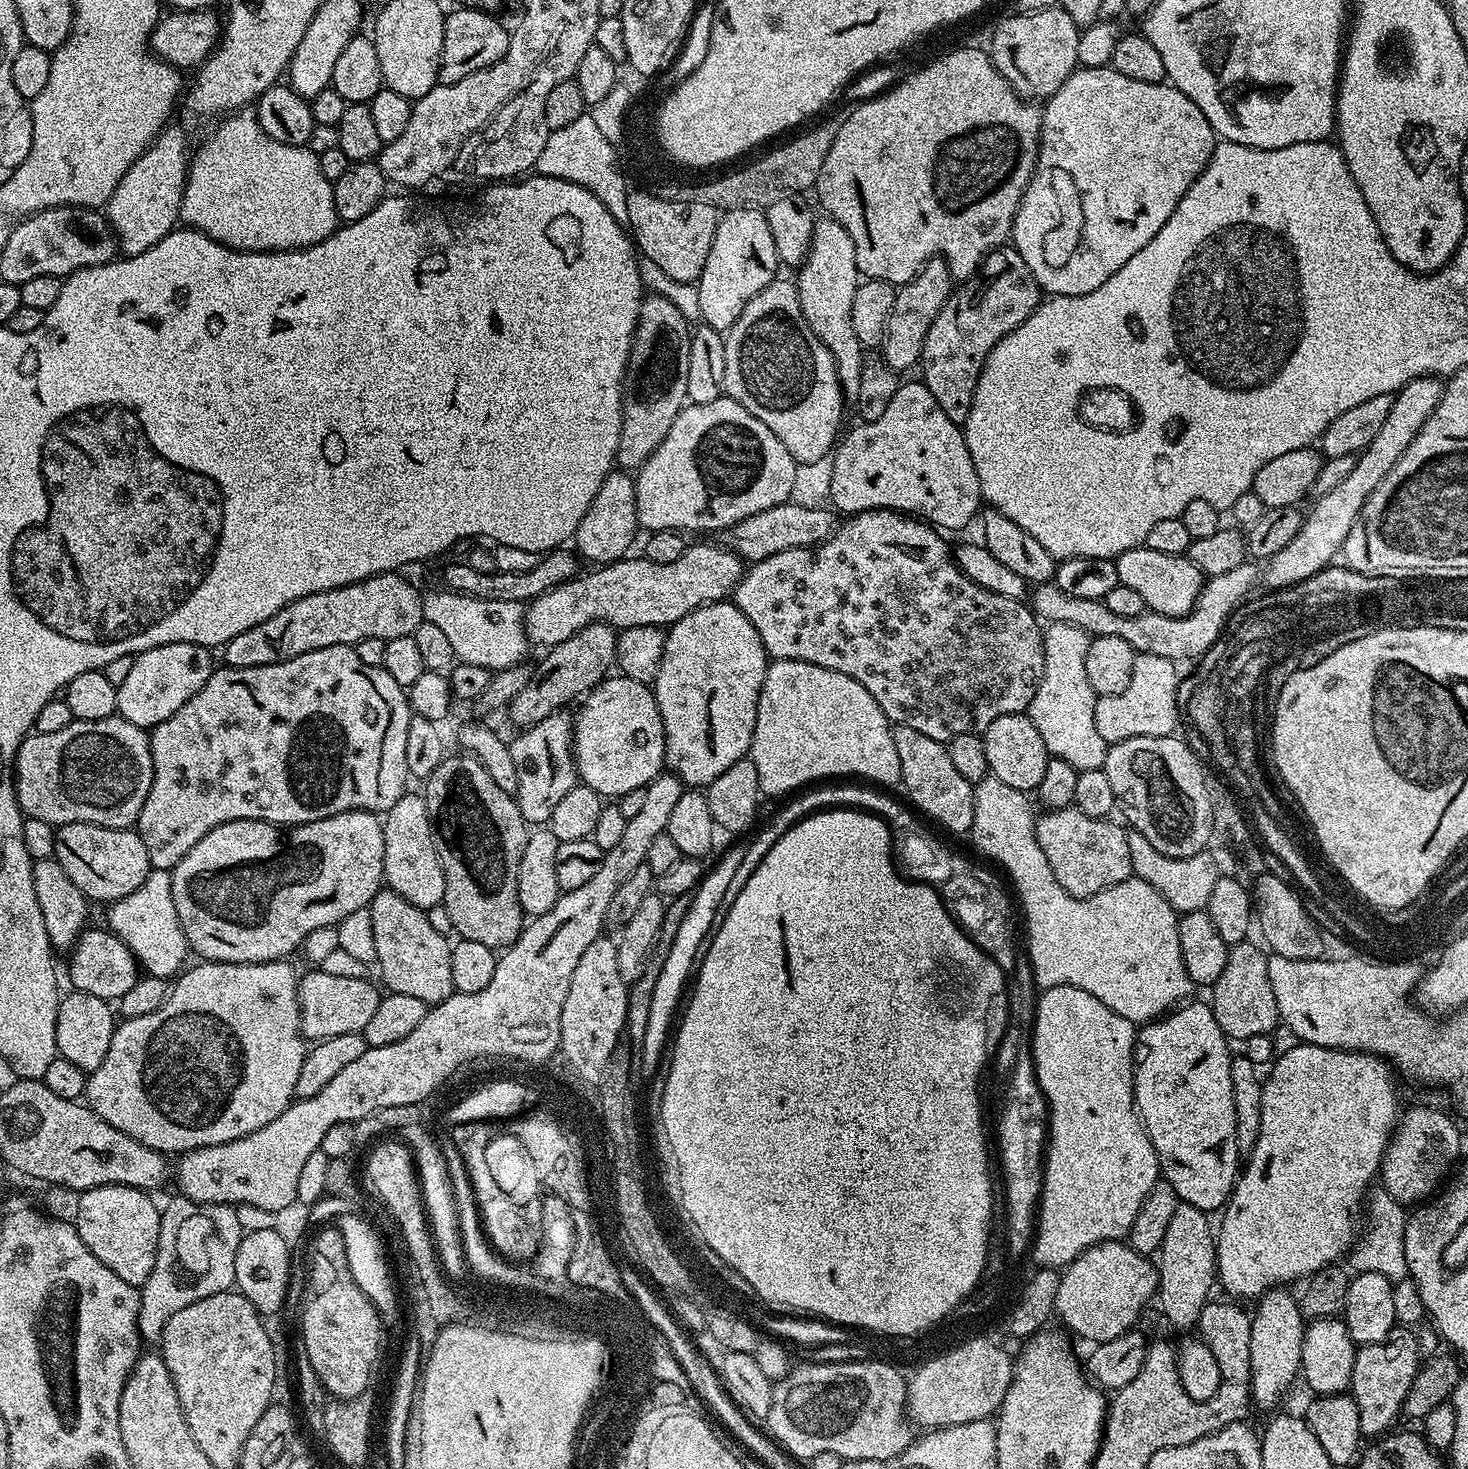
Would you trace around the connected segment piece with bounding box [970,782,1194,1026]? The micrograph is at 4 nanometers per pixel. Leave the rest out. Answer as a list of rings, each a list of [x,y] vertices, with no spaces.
[[[988,782],[975,785],[974,822],[970,839],[990,859],[997,860],[1008,871],[1020,895],[1024,920],[1028,923],[1028,956],[1032,959],[1031,979],[1035,987],[1043,990],[1054,986],[1074,986],[1078,990],[1086,990],[1086,994],[1094,994],[1102,1006],[1110,1006],[1114,1014],[1122,1014],[1122,1018],[1137,1026],[1143,1026],[1177,1007],[1187,997],[1184,995],[1193,991],[1194,985],[1182,962],[1182,948],[1178,946],[1180,921],[1170,902],[1154,886],[1137,878],[1110,886],[1084,900],[1062,890],[1062,886],[1058,886],[1058,878],[1054,878],[1054,870],[1050,870],[1050,862],[1046,862],[1046,854],[1042,854],[1042,846],[1038,846],[1034,816],[1028,813],[1029,797],[1012,788],[1003,789],[1004,832],[1000,832],[991,787],[993,785]]]

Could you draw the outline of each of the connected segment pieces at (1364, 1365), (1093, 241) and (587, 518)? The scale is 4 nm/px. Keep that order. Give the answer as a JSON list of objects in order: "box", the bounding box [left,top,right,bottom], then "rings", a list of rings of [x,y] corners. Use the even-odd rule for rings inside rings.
[{"box":[1350,1330,1422,1438],"rings":[[[1408,1330],[1401,1332],[1401,1336],[1393,1335],[1380,1344],[1361,1344],[1356,1349],[1350,1395],[1358,1406],[1361,1433],[1372,1436],[1368,1438],[1383,1437],[1393,1427],[1391,1424],[1401,1419],[1406,1394],[1410,1394],[1410,1386],[1422,1367],[1415,1335]]]},{"box":[1010,66,1218,296],"rings":[[[1110,66],[1103,68],[1077,67],[1076,71],[1062,82],[1062,86],[1056,93],[1049,96],[1043,105],[1040,114],[1040,153],[1036,159],[1036,173],[1030,178],[1026,186],[1026,194],[1018,206],[1018,214],[1012,223],[1012,234],[1010,237],[1011,247],[1022,254],[1026,261],[1026,266],[1030,266],[1030,274],[1038,282],[1038,286],[1048,296],[1081,296],[1090,294],[1090,290],[1098,290],[1106,278],[1118,274],[1162,226],[1166,226],[1166,218],[1174,214],[1174,206],[1182,202],[1186,190],[1190,190],[1192,183],[1200,177],[1202,170],[1210,162],[1214,154],[1218,137],[1216,131],[1206,122],[1206,114],[1186,98],[1178,89],[1173,88],[1171,84],[1151,84],[1150,82],[1134,82],[1134,78],[1126,78],[1126,74],[1118,74]]]},{"box":[574,470,639,565],"rings":[[[613,470],[608,473],[606,482],[602,482],[598,494],[594,494],[594,502],[590,502],[590,510],[586,510],[582,522],[578,522],[574,548],[592,563],[589,565],[613,564],[629,555],[628,547],[635,542],[639,528],[635,479],[627,471]]]}]

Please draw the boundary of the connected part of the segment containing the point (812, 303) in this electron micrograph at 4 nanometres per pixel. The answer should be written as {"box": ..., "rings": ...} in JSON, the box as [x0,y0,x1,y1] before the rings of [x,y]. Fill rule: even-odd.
{"box":[794,218,866,402],"rings":[[[831,218],[823,219],[816,220],[808,253],[804,263],[799,265],[797,272],[800,273],[794,276],[796,297],[802,318],[806,318],[806,326],[814,330],[814,338],[818,338],[818,342],[822,342],[822,346],[826,346],[826,350],[830,350],[834,358],[845,401],[855,402],[858,398],[858,386],[862,382],[862,362],[866,350],[854,334],[850,310],[854,306],[854,294],[862,283],[862,277],[854,258],[854,238],[846,234],[846,226]]]}

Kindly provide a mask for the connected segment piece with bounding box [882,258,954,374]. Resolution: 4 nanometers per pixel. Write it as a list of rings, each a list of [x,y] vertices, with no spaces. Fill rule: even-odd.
[[[942,258],[927,260],[924,269],[918,275],[896,288],[894,310],[890,310],[890,322],[886,322],[886,334],[882,345],[884,360],[896,373],[904,374],[907,368],[915,369],[919,365],[926,334],[934,323],[934,318],[938,318],[938,310],[942,310],[953,291],[952,271]]]

